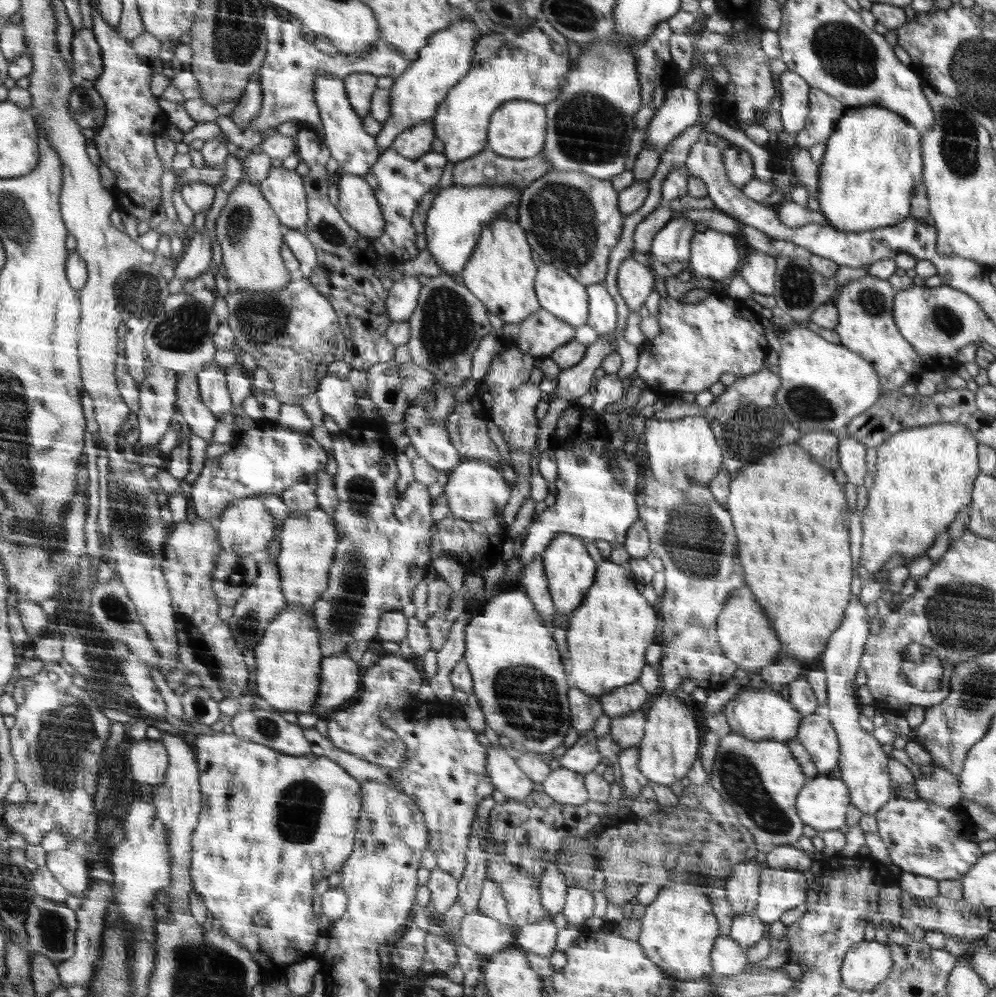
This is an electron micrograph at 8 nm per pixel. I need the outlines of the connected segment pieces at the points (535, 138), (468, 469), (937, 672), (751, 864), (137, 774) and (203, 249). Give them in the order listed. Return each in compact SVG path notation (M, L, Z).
M512 100L504 103L491 118L488 149L511 159L531 159L544 148L546 135L546 114L544 106L528 100Z
M465 459L448 472L448 483L443 487L450 513L462 520L489 519L503 511L511 494L511 486L490 461Z
M910 643L904 648L903 674L916 689L933 692L942 685L943 669L934 650L918 643Z
M746 860L736 864L726 879L726 898L735 915L750 914L755 910L762 870L760 862Z
M162 739L133 741L129 762L131 763L129 774L138 783L161 786L168 781L172 760L168 746Z
M207 227L206 230L192 232L188 241L187 251L179 259L176 271L177 278L183 282L198 280L214 262L212 260L214 248L212 248L212 238Z

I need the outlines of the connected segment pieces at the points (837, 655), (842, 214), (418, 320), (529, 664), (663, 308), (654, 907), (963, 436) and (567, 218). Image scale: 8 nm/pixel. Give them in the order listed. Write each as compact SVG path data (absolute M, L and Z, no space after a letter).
M852 596L852 606L848 608L848 618L844 624L840 624L838 630L831 636L831 642L824 651L823 669L826 678L827 704L824 709L825 715L831 720L838 733L840 745L838 776L845 781L850 789L851 804L860 809L861 814L876 814L886 806L888 800L892 799L890 790L890 777L886 768L886 754L882 752L880 742L876 740L872 733L865 730L858 724L860 718L860 708L856 700L856 686L854 686L854 676L860 670L862 662L862 648L868 638L868 616L866 607L861 606L860 596Z
M880 106L847 109L826 145L817 200L830 226L850 232L870 231L911 217L914 188L923 179L923 137L906 117Z
M444 272L422 284L417 307L410 316L408 352L414 364L434 374L435 384L456 389L464 378L470 376L472 354L490 330L486 308L482 303L471 289L456 283Z
M518 589L496 595L486 602L482 613L472 616L470 623L465 629L465 652L463 660L469 668L473 681L473 694L475 694L479 700L480 708L485 714L486 724L490 726L492 730L495 730L498 735L506 736L506 738L509 738L511 741L520 742L520 744L526 748L527 752L545 754L552 752L556 746L562 745L562 738L564 738L566 732L570 730L570 712L568 712L568 700L566 700L566 694L569 694L568 684L566 684L566 674L564 674L562 660L560 660L558 648L556 648L556 644L554 644L554 640L552 640L550 629L542 626L542 618L535 609L531 597L529 597L526 592L522 592L522 590Z
M711 294L704 300L696 303L680 303L679 299L669 296L661 298L659 313L657 315L660 324L660 333L651 341L645 340L640 346L636 374L642 382L646 383L646 389L663 396L670 392L699 393L708 390L712 384L720 380L722 374L734 374L742 377L756 374L764 366L764 356L768 352L768 344L764 338L764 328L756 318L756 324L750 318L744 318L742 308L736 310L736 302L733 298L720 300L718 294Z
M682 883L671 886L662 887L654 902L645 907L638 941L649 958L679 980L708 977L714 971L711 951L720 936L717 918L710 912L710 900L704 896L700 886Z
M942 422L892 434L877 447L874 486L868 490L868 503L862 510L862 568L876 575L894 557L904 558L906 564L910 564L925 555L938 534L942 534L956 520L958 512L970 504L974 480L979 474L979 440L962 424Z
M552 169L523 189L517 206L517 223L527 232L532 252L536 252L542 262L566 269L584 285L603 283L610 253L624 228L618 193L611 179Z

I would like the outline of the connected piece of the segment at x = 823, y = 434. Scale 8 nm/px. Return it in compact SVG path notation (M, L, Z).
M820 430L811 432L796 441L804 450L826 468L835 471L838 468L838 438L832 431Z

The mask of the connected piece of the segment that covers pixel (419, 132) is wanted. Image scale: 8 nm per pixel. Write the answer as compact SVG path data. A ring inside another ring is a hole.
M431 120L404 131L391 147L404 157L414 159L430 151L432 140L435 138L435 130Z

